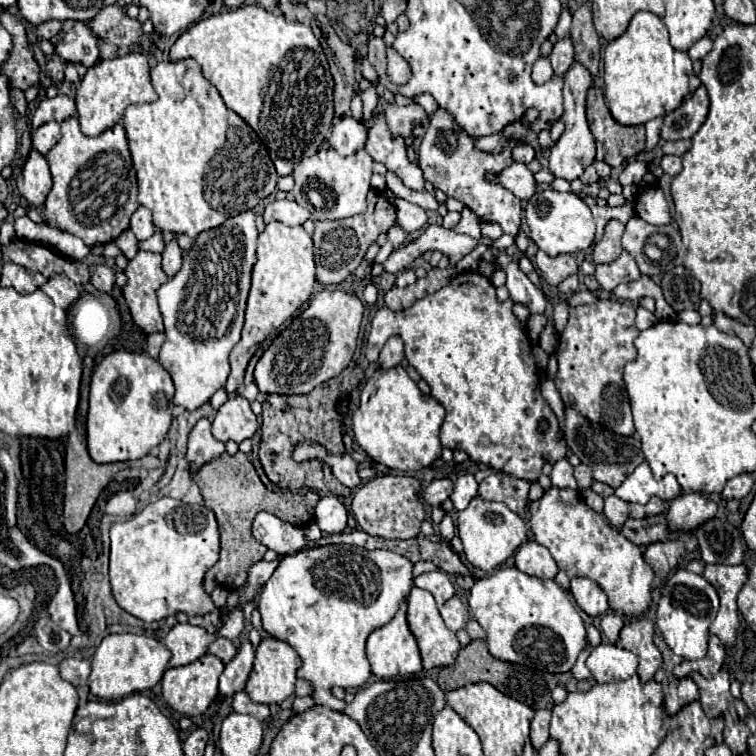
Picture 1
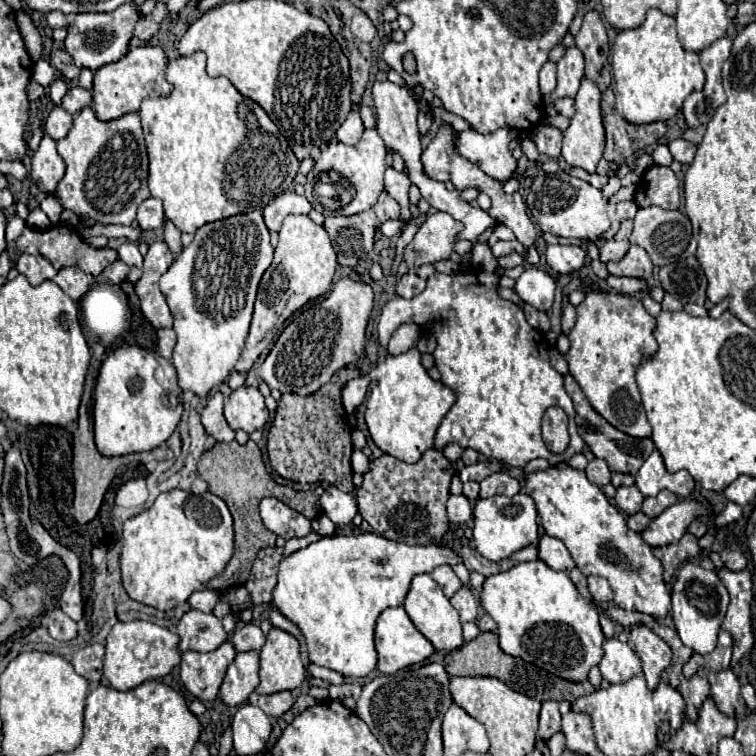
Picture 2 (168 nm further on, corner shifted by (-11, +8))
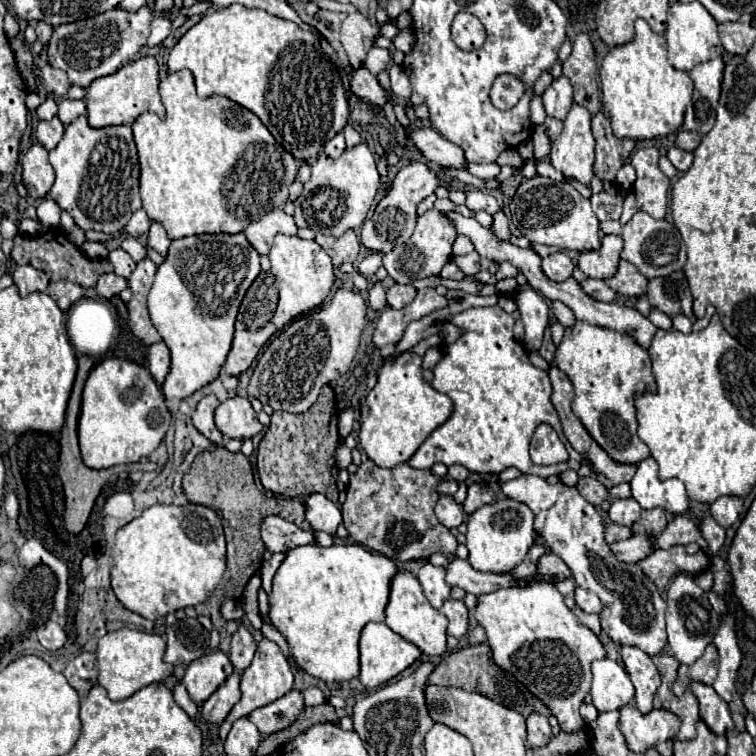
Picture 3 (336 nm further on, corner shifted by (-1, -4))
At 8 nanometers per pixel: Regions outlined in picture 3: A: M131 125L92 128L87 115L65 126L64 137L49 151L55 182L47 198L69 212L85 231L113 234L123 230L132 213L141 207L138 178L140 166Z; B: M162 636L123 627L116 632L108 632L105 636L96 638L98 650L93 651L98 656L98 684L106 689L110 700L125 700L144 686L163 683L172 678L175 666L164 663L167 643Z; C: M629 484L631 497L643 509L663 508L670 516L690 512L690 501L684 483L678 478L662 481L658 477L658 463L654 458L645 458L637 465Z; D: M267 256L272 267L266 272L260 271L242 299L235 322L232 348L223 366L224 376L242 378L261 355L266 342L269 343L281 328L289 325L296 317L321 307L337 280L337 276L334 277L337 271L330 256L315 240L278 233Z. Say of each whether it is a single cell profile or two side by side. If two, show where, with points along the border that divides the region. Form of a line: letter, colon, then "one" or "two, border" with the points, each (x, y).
A: one
B: one
C: one
D: one

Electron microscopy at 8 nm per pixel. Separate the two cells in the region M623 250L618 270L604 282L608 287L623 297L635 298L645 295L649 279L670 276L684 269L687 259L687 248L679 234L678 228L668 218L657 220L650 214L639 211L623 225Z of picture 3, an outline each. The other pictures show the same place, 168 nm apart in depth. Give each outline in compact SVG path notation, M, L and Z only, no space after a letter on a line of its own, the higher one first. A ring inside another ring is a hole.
M639 211L623 225L623 250L621 259L634 264L647 279L670 276L684 269L687 259L687 248L679 234L678 228L668 218L657 220L650 214Z
M621 259L614 276L605 279L604 282L623 297L637 299L647 292L649 279L644 277L634 264Z

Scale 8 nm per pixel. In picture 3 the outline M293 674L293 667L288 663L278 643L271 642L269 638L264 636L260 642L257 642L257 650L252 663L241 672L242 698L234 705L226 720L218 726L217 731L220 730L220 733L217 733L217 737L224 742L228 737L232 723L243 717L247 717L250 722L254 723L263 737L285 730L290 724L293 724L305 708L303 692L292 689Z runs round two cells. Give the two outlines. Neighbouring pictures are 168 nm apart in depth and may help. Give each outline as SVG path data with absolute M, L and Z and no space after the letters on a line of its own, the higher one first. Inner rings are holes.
M264 636L260 642L257 642L257 650L252 663L246 670L241 672L240 690L242 691L242 698L234 705L226 720L218 726L217 731L220 730L220 733L217 733L217 737L224 742L235 720L248 717L248 714L256 708L266 706L266 704L270 704L270 702L274 702L274 700L278 700L278 698L282 698L282 696L292 691L293 674L293 667L288 663L278 643L271 642L269 638Z
M292 689L282 698L256 708L247 718L256 725L264 737L288 728L302 713L303 708L305 708L303 692Z

